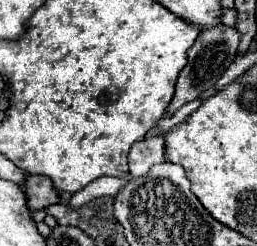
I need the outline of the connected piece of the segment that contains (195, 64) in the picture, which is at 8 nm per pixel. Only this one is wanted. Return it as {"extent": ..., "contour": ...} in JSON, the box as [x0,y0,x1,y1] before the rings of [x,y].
{"extent":[167,26,239,112],"contour":[[[215,26],[215,30],[203,30],[199,34],[199,38],[195,40],[195,44],[189,48],[189,62],[185,66],[185,70],[181,70],[179,74],[179,80],[177,80],[177,86],[175,86],[175,96],[167,108],[167,112],[177,112],[185,102],[191,102],[195,98],[199,98],[199,94],[205,90],[205,88],[211,88],[219,76],[233,64],[235,56],[237,56],[237,46],[239,46],[239,32],[231,26]]]}

